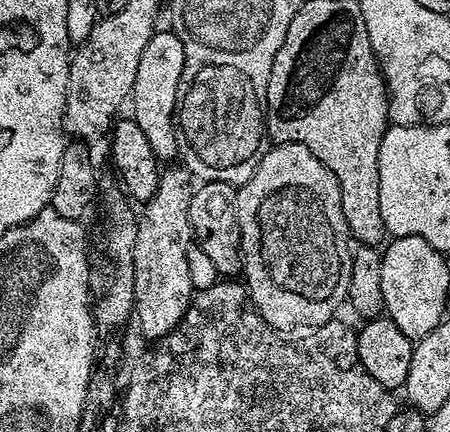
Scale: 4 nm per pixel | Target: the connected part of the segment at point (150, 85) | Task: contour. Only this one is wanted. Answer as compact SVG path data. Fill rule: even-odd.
M160 29L153 33L146 49L142 49L142 61L138 61L138 77L134 77L130 96L130 115L135 119L138 129L142 129L142 133L150 140L150 149L154 149L156 158L161 161L175 160L178 155L176 98L183 68L184 50L175 31Z

